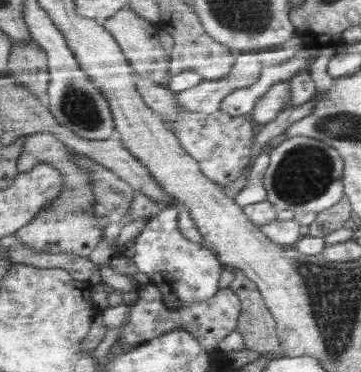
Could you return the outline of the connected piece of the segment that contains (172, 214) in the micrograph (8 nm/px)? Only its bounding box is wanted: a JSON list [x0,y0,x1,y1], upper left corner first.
[134,199,222,311]

